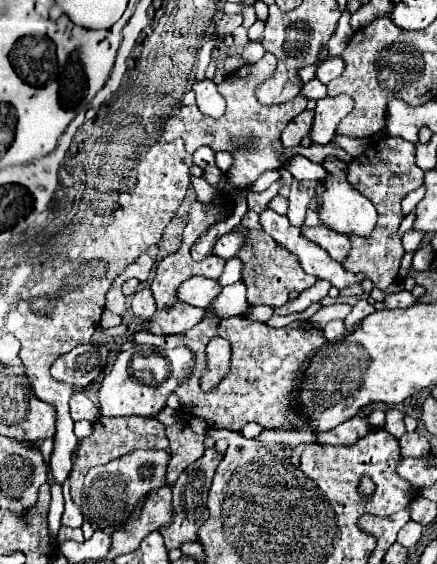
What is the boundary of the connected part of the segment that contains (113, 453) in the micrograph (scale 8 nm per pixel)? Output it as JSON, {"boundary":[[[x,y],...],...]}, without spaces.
{"boundary":[[[137,415],[133,417],[99,417],[93,423],[93,435],[87,439],[81,439],[79,445],[79,455],[77,461],[71,469],[69,481],[71,481],[71,497],[75,505],[81,507],[81,487],[83,487],[83,477],[87,471],[95,465],[103,465],[105,461],[117,459],[121,455],[127,455],[135,449],[165,449],[169,451],[169,441],[165,437],[165,425],[161,425],[157,419],[141,419]]]}

